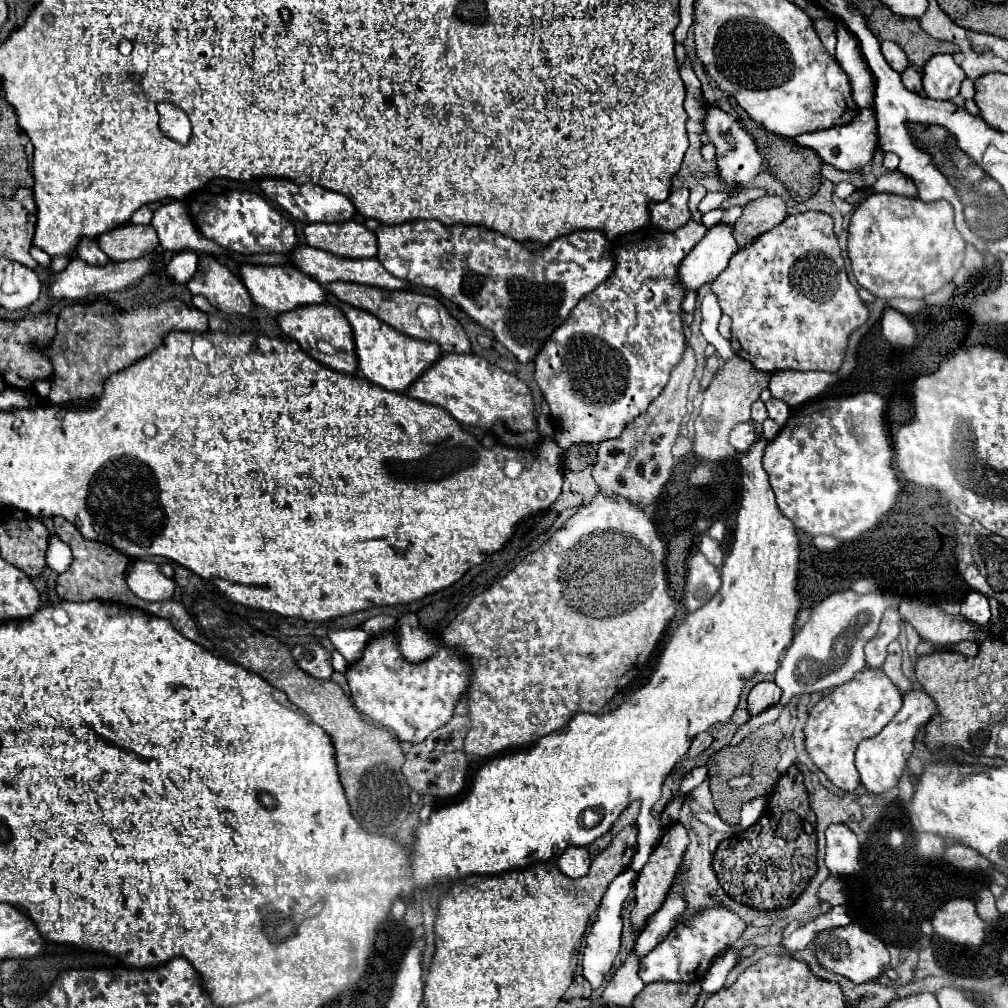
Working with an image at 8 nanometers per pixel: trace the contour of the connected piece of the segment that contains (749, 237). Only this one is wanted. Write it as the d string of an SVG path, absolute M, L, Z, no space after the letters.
M763 196L743 208L743 216L735 222L733 236L739 248L753 244L763 232L779 226L787 218L785 202L779 196Z

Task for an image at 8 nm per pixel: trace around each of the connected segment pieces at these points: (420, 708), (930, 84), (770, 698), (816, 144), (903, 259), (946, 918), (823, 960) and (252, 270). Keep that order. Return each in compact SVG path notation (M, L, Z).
M393 632L375 636L363 650L363 658L345 672L355 708L375 724L397 734L403 742L423 742L431 732L441 728L453 716L457 700L469 686L469 664L443 642L439 652L423 664L407 664L395 646Z
M935 54L923 68L923 88L929 98L953 100L963 78L965 72L951 54Z
M759 682L751 688L749 696L747 696L747 712L751 716L761 714L765 708L775 706L781 698L779 686L775 682Z
M861 110L855 116L855 120L851 120L845 126L835 126L835 128L803 134L803 136L797 136L795 140L797 140L797 144L801 144L805 148L813 148L821 156L823 162L827 162L839 170L845 170L845 172L857 172L871 160L871 156L877 150L875 112L873 110Z
M871 194L857 206L847 232L847 256L855 280L885 300L923 300L951 282L965 260L965 240L953 224L953 208L947 200L927 204L897 194Z
M955 898L941 906L931 924L939 936L963 946L981 946L991 930L991 926L977 914L975 904L967 898Z
M847 924L847 928L839 928L839 932L831 932L831 940L839 944L839 952L827 952L827 956L817 956L819 964L835 974L843 974L847 980L855 984L875 982L883 974L883 968L889 966L889 952L877 936L863 930L860 924Z
M241 264L239 276L241 276L243 284L247 286L253 302L259 306L265 306L269 312L275 312L275 314L289 312L289 310L293 310L297 306L305 306L305 304L321 304L327 298L325 290L319 282L311 280L311 276L307 276L305 272L299 272L297 268L291 268L291 266Z

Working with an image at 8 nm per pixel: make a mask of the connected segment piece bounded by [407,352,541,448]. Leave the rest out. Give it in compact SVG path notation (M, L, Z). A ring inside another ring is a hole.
M441 354L407 390L415 400L441 406L459 424L471 424L481 428L493 428L499 442L517 448L535 448L541 434L535 428L533 398L529 388L513 374L503 372L495 364L489 364L477 354Z

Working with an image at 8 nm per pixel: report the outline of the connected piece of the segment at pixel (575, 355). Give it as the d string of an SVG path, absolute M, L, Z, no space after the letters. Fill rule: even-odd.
M689 222L675 232L663 232L655 226L645 226L637 232L625 234L611 244L615 270L609 280L599 284L593 292L583 296L571 310L569 320L555 328L555 334L543 344L535 356L535 382L539 384L543 398L547 400L551 414L561 422L555 442L565 450L571 444L589 442L597 444L615 436L621 436L623 428L637 418L665 388L671 370L681 360L685 350L683 334L683 288L675 280L675 272L683 262L683 256L695 248L705 236L707 226Z

